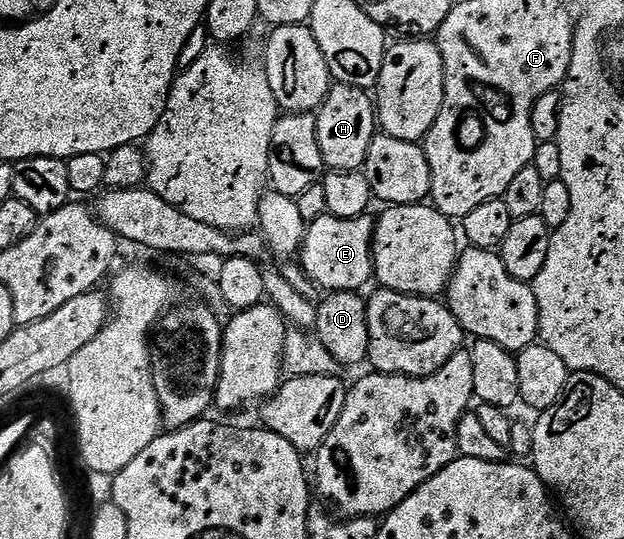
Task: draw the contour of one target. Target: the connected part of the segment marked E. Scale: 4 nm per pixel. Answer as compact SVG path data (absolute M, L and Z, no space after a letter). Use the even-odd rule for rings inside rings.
M371 215L341 219L319 217L310 222L303 240L303 248L297 254L298 264L315 287L333 293L353 293L362 285L372 284L375 264L371 254L371 237L375 233L376 218Z

